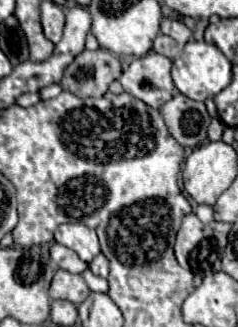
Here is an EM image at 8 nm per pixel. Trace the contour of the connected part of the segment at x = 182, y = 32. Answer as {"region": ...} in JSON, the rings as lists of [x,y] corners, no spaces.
{"region":[[[163,19],[161,21],[161,31],[169,37],[173,37],[177,43],[185,45],[189,39],[191,39],[191,29],[181,23],[181,21],[175,21],[175,19]]]}

